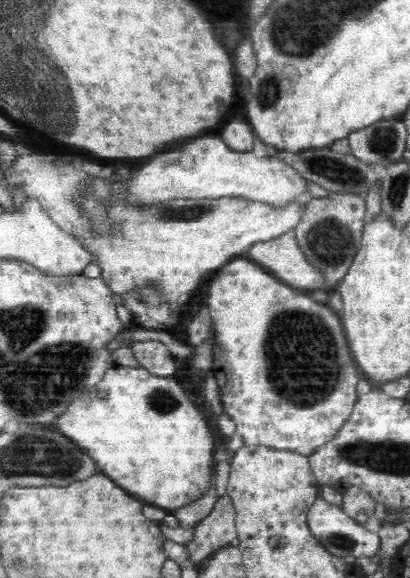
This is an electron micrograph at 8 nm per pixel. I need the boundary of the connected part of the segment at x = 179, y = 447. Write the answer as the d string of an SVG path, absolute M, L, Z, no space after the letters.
M117 363L107 368L103 378L86 393L81 393L69 404L67 412L57 418L57 430L85 448L87 454L97 460L99 470L117 486L127 488L129 495L170 513L199 500L215 470L213 434L203 414L189 400L185 389L175 382L175 377L157 376L143 367Z

